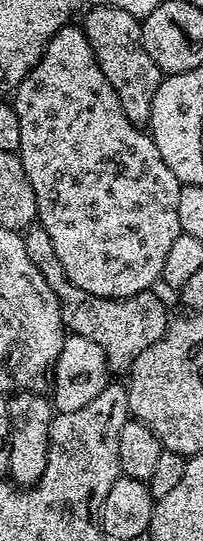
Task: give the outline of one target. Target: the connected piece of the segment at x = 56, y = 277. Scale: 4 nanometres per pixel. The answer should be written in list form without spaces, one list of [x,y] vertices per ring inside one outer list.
[[[35,222],[25,229],[24,250],[28,250],[32,266],[36,266],[40,274],[44,274],[48,286],[52,286],[58,296],[67,329],[75,336],[92,338],[92,342],[96,342],[96,346],[104,350],[111,373],[129,373],[136,358],[140,358],[140,354],[144,354],[144,350],[148,350],[148,346],[155,344],[166,332],[166,304],[159,293],[151,290],[123,300],[109,300],[96,294],[88,294],[88,290],[80,290],[80,286],[73,284],[64,274],[60,258],[56,258],[56,250],[52,250],[52,237],[48,235],[48,230],[44,230],[42,224]]]

